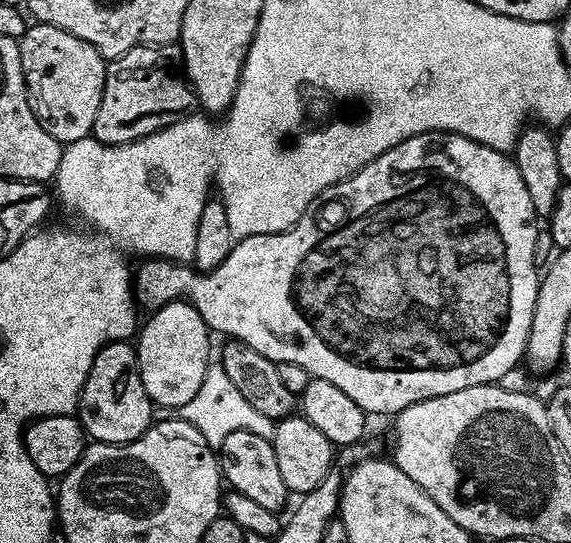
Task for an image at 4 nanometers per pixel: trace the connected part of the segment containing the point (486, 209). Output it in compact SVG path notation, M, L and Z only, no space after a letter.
M424 132L399 142L399 146L379 154L379 158L352 176L327 186L286 232L240 237L215 270L202 274L181 262L142 259L132 277L133 290L138 305L145 307L146 304L149 310L162 308L171 300L182 299L194 304L205 325L214 333L222 332L222 337L243 342L251 346L251 350L259 350L263 358L272 360L276 365L295 362L295 366L303 366L312 379L339 386L339 390L348 394L366 414L396 414L407 406L418 404L420 400L455 394L455 390L467 390L467 386L497 384L503 374L522 363L539 281L539 268L537 270L537 264L533 261L537 256L536 222L527 186L523 186L516 164L506 153L496 152L494 148L477 144L455 132Z

